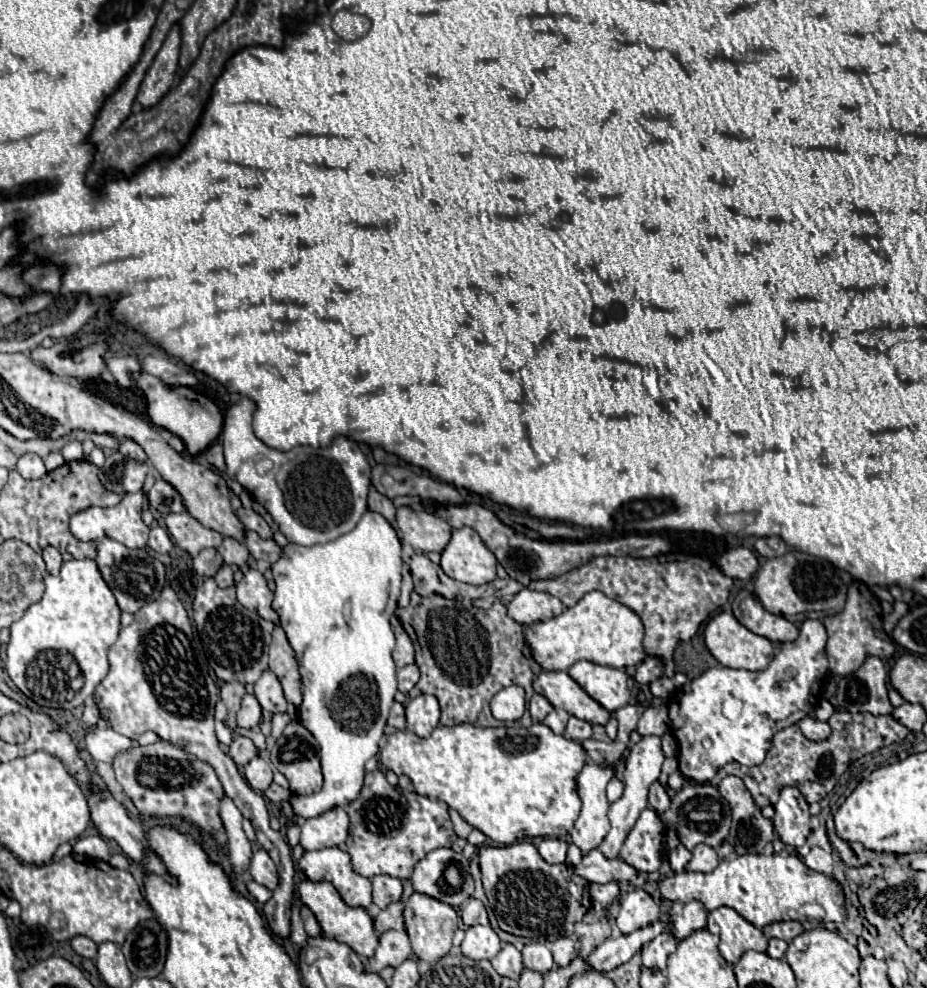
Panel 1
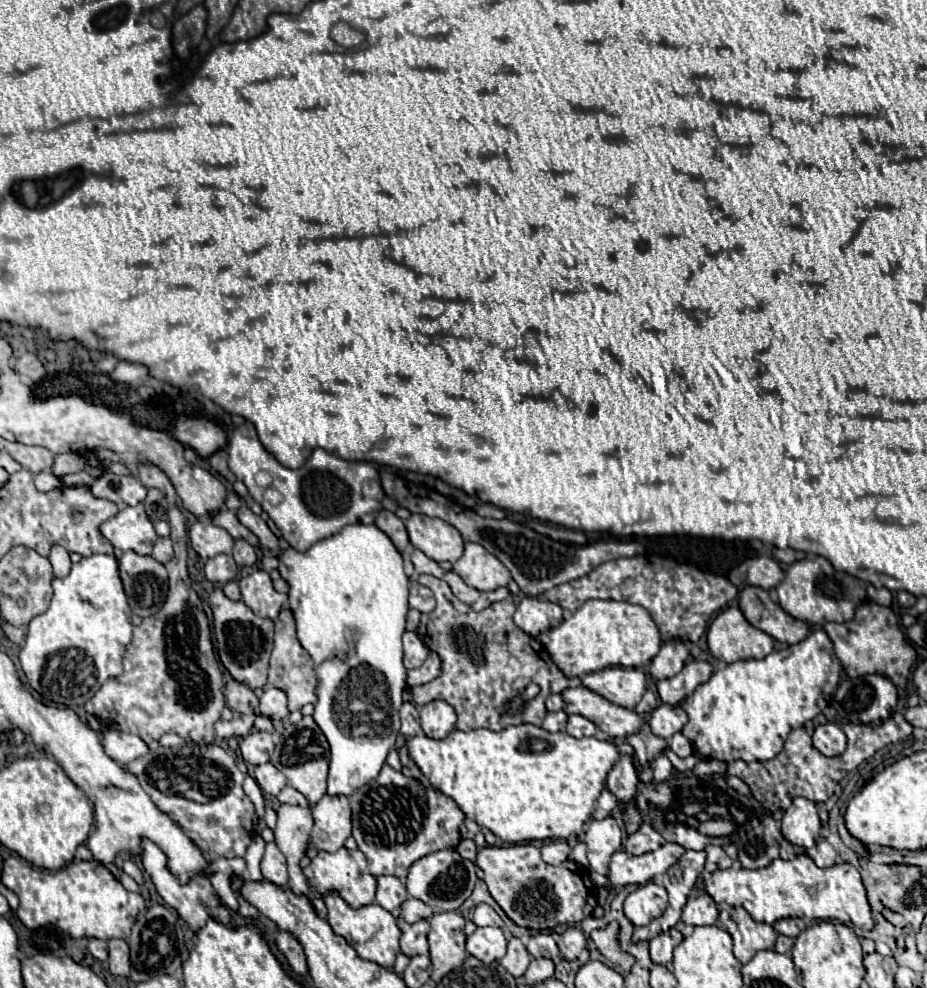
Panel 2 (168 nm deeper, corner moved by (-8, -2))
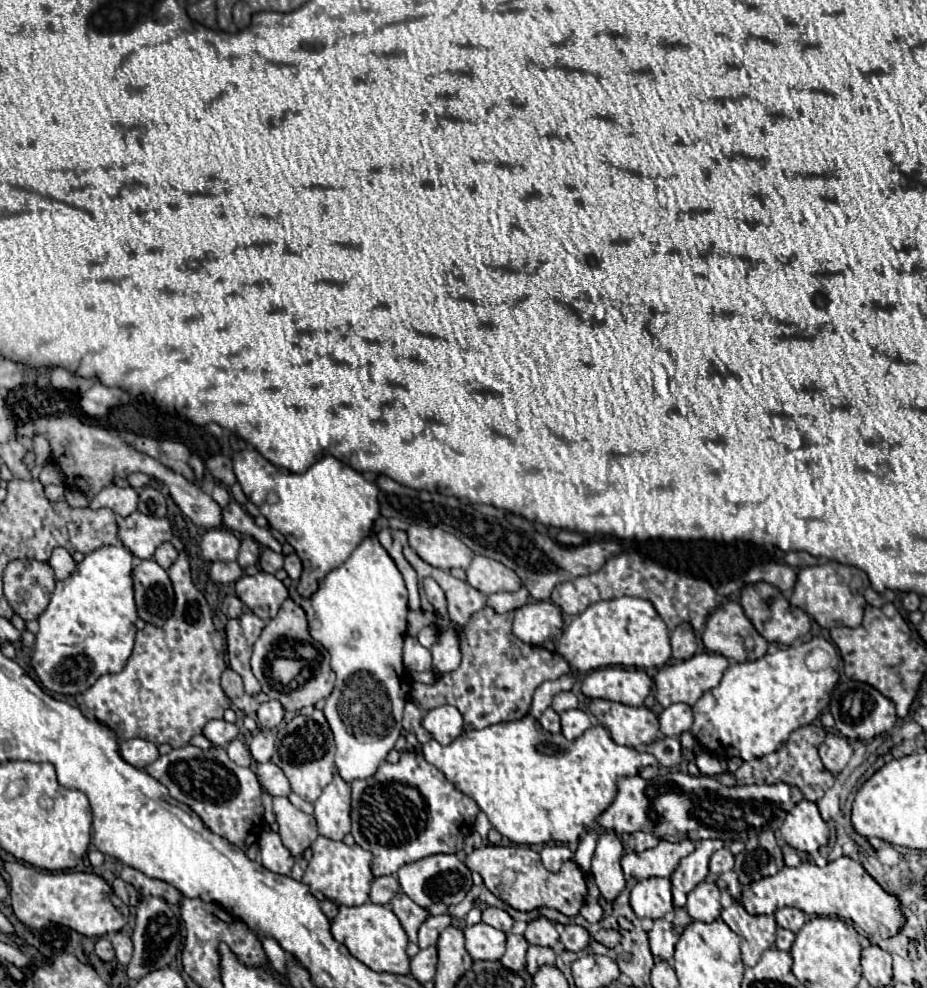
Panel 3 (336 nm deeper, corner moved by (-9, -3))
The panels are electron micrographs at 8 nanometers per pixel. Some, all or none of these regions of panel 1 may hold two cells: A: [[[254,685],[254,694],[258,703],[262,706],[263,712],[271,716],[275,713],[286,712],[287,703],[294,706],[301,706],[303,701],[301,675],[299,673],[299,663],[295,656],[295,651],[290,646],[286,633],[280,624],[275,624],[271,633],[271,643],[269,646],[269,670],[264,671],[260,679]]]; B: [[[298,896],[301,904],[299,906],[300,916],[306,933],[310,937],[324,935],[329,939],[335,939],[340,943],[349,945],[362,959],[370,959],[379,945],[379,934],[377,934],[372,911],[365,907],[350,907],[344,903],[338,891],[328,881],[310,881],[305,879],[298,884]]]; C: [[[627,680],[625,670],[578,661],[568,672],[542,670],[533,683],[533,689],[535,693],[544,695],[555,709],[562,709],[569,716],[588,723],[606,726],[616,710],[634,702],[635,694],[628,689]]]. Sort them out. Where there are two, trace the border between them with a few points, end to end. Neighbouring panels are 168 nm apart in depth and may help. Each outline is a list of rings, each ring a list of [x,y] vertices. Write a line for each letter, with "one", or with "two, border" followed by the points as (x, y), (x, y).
A: two, border (268, 670), (277, 678), (281, 685), (282, 694), (287, 702)
B: two, border (301, 904), (305, 904), (313, 912), (321, 933)
C: two, border (566, 672), (590, 695), (613, 714)

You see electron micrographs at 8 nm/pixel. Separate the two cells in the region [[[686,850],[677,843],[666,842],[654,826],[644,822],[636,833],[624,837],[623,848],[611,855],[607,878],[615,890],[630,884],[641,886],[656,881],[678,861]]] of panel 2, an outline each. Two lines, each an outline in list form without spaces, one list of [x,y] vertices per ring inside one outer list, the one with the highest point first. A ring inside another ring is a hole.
[[[644,822],[642,827],[633,835],[624,837],[623,851],[635,856],[642,856],[646,853],[656,851],[664,845],[666,841],[661,833],[658,833],[654,826]]]
[[[666,842],[656,851],[635,856],[622,849],[615,851],[609,861],[607,878],[615,890],[626,885],[641,886],[660,879],[687,849],[677,843]]]

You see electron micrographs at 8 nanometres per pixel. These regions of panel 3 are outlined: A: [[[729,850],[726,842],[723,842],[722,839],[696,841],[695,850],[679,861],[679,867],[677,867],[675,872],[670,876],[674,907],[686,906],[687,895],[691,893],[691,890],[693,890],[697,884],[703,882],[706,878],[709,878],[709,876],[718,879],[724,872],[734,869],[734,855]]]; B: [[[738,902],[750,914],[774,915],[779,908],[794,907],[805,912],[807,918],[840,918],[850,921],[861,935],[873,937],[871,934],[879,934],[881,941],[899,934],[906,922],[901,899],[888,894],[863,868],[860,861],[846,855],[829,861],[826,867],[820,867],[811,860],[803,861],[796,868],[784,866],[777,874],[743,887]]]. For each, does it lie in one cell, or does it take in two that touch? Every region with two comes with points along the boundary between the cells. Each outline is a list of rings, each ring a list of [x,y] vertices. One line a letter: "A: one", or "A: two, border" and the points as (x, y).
A: two, border (726, 846), (719, 848), (710, 857), (708, 862), (710, 875)
B: one

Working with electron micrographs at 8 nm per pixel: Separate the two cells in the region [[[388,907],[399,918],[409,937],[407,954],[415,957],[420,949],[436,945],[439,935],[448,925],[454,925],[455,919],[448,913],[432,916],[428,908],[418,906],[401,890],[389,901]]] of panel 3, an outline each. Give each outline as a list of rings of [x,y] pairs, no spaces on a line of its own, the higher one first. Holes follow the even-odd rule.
[[[401,890],[389,901],[388,907],[390,907],[395,916],[399,918],[403,929],[405,929],[409,937],[409,945],[406,951],[409,958],[415,957],[420,950],[418,931],[430,917],[430,910],[415,904],[415,902]]]
[[[448,913],[435,915],[428,918],[426,922],[419,928],[418,944],[420,949],[427,948],[431,945],[436,945],[439,935],[448,925],[454,925],[455,919]]]

